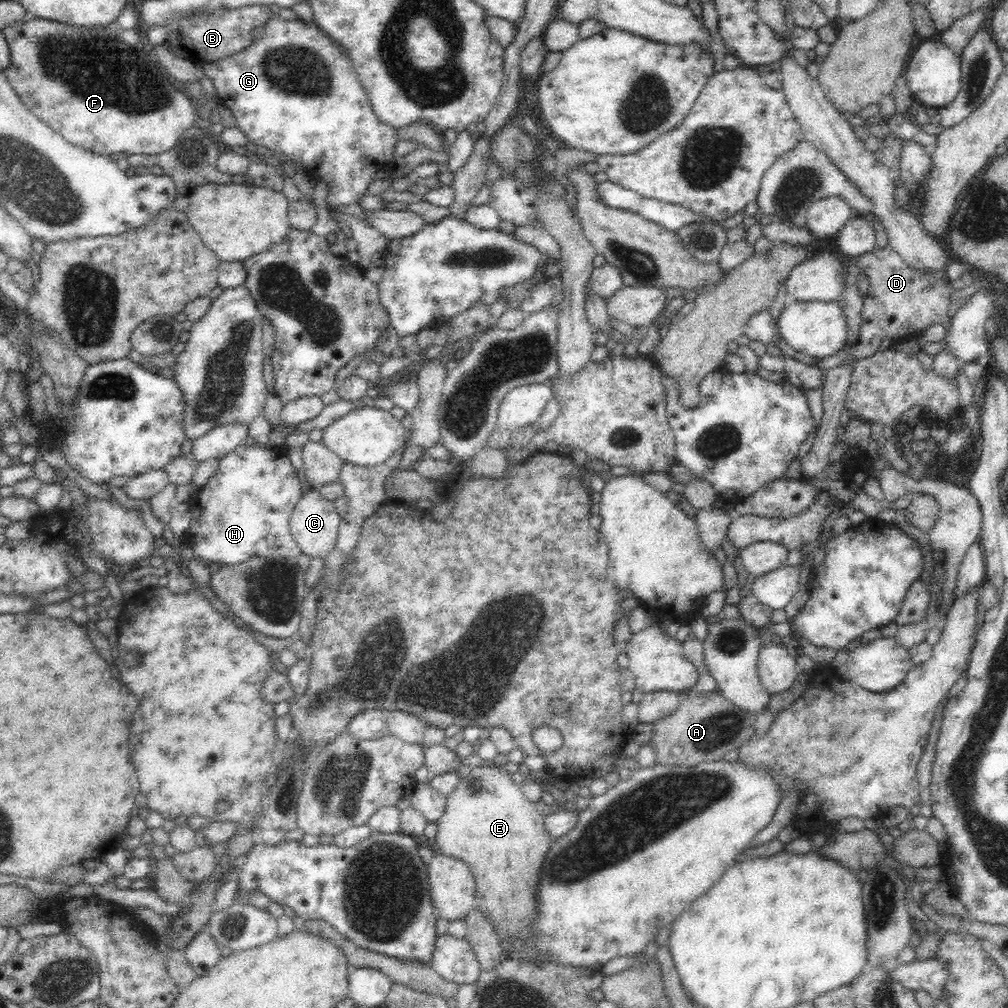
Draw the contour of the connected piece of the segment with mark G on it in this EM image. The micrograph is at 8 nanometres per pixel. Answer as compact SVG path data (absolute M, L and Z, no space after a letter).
M273 14L263 28L262 38L259 38L255 43L252 43L240 52L234 52L232 56L214 62L202 61L200 65L202 65L205 76L212 81L214 89L216 89L214 96L216 96L220 104L231 110L236 121L235 126L244 134L248 142L256 142L258 146L270 148L270 150L282 155L287 162L300 162L308 168L310 176L314 176L314 178L320 181L330 182L330 191L327 195L330 204L336 204L336 206L356 204L359 198L366 195L366 188L374 180L376 172L381 170L389 173L393 170L395 161L394 153L392 152L394 152L394 144L399 141L396 137L397 129L388 127L388 125L378 120L378 117L372 112L370 101L360 83L358 74L354 71L354 65L350 57L313 22L309 23L301 20L286 21L280 16Z

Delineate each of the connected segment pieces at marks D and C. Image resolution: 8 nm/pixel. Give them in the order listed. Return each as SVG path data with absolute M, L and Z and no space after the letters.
M890 245L864 253L859 265L861 272L868 276L869 293L863 300L858 338L854 344L844 346L832 356L818 358L816 363L825 371L853 358L872 356L878 350L882 338L897 341L908 334L924 331L927 326L951 321L947 313L951 288L944 269L925 272L912 268Z
M312 488L298 500L289 529L301 553L310 559L325 561L337 546L341 519L334 502L323 498L317 488Z

